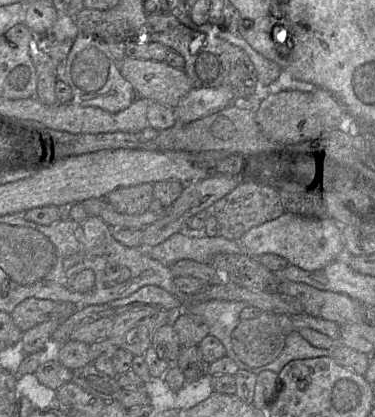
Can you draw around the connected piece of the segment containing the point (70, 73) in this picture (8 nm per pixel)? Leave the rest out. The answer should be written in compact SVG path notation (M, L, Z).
M79 31L73 45L60 69L60 80L66 82L72 90L71 103L83 107L97 107L111 113L117 113L129 107L134 100L135 91L132 85L122 76L119 63L109 51L108 43L93 35Z

